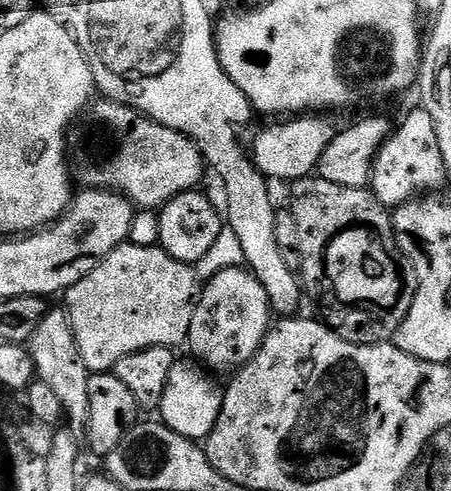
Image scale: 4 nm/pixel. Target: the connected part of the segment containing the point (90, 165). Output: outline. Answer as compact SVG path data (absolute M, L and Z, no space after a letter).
M106 99L96 100L86 116L70 130L69 161L80 186L112 189L114 193L128 197L132 205L140 210L159 211L175 196L194 190L203 177L203 169L205 170L203 154L185 135L149 119L133 107Z

